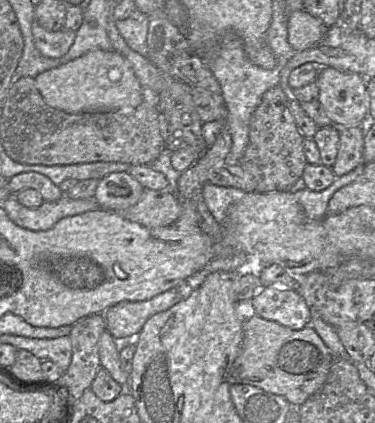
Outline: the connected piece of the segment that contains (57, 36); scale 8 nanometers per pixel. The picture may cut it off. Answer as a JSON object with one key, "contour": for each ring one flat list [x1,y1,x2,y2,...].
{"contour":[[33,19,32,33,34,36,35,47,45,57,60,58,71,48,76,31,63,28,59,31,47,31]]}

